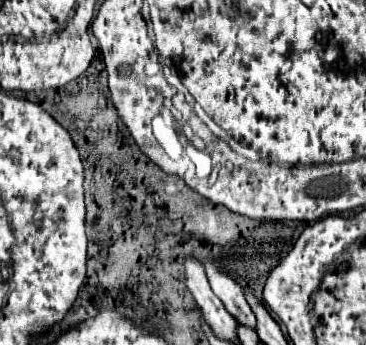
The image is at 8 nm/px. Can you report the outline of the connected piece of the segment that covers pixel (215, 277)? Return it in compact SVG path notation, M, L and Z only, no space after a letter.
M212 259L204 261L204 267L206 267L206 275L208 275L208 281L210 281L210 287L212 287L214 295L224 303L226 311L232 313L238 323L254 327L256 325L256 317L254 317L250 305L244 299L242 287L232 277L228 277Z

